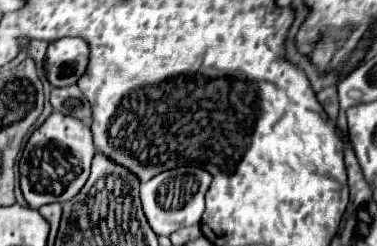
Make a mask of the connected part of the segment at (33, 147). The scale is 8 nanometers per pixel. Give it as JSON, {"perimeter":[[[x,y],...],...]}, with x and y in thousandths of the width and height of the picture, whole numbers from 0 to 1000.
{"perimeter":[[[138,455],[122,496],[85,537],[53,642],[53,772],[80,846],[106,846],[133,821],[180,821],[196,805],[239,707],[239,667],[255,610],[233,512],[175,463]]]}

